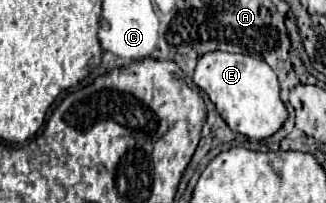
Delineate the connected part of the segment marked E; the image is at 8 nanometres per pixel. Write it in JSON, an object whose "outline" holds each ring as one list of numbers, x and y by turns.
{"outline":[[221,50,207,52,195,66,193,82,211,98,229,128,241,132,247,138,265,140,273,136,287,120,287,108,279,98,277,76,263,60]]}

